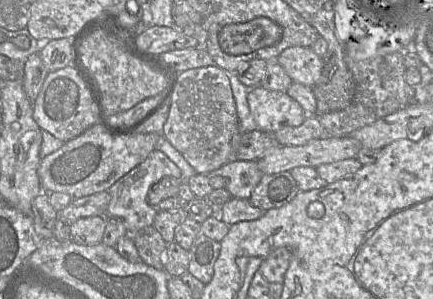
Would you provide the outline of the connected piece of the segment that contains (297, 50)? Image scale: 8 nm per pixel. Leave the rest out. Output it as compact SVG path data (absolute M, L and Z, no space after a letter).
M292 46L284 49L277 57L292 82L313 86L319 79L323 59L313 52L310 47Z

